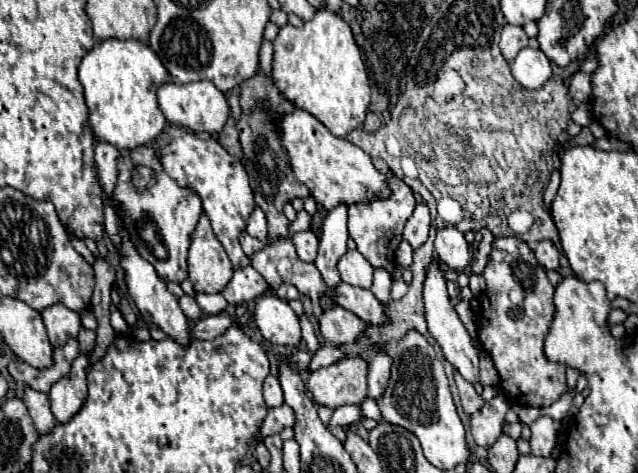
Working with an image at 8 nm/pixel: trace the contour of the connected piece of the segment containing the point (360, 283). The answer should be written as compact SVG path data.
M355 249L355 251L347 251L339 265L337 265L341 279L353 287L363 287L363 289L371 289L371 263Z

